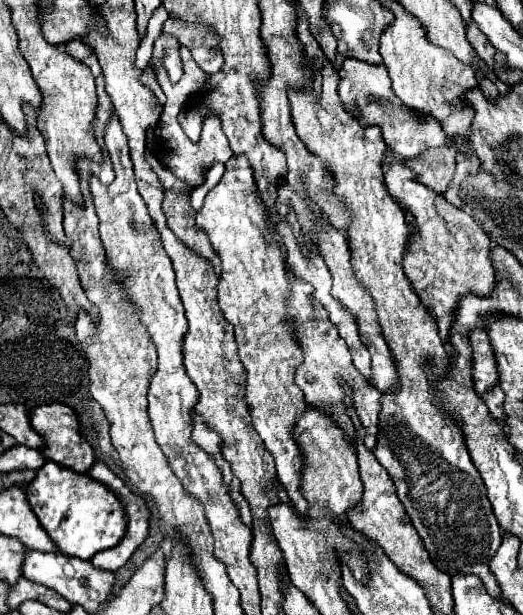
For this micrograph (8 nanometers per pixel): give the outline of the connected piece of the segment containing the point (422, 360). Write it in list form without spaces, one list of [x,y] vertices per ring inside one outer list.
[[[299,17],[297,35],[307,57],[321,59],[323,63],[323,91],[321,97],[289,91],[293,125],[309,151],[319,155],[337,177],[335,193],[347,201],[353,217],[347,231],[349,247],[353,251],[353,269],[357,281],[375,301],[379,323],[393,351],[401,379],[401,391],[385,393],[381,397],[383,409],[375,457],[391,475],[397,495],[419,531],[431,561],[451,577],[461,573],[479,575],[487,593],[499,599],[501,589],[489,571],[489,561],[501,545],[501,529],[485,495],[483,479],[471,463],[461,425],[455,419],[449,419],[433,397],[435,387],[429,383],[429,373],[435,381],[445,379],[449,359],[437,331],[437,321],[419,301],[413,287],[409,287],[409,279],[401,267],[411,231],[401,207],[393,201],[389,191],[385,191],[381,161],[387,145],[381,139],[379,127],[363,127],[351,111],[345,111],[337,95],[337,69],[321,53],[317,41],[309,33],[305,17]]]

